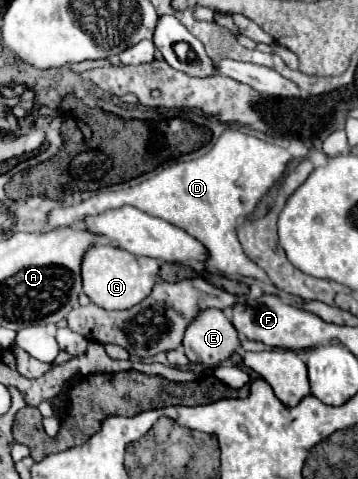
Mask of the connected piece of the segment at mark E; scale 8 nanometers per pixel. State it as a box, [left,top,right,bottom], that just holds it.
[183,309,241,367]

